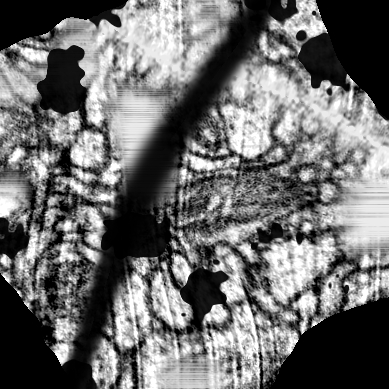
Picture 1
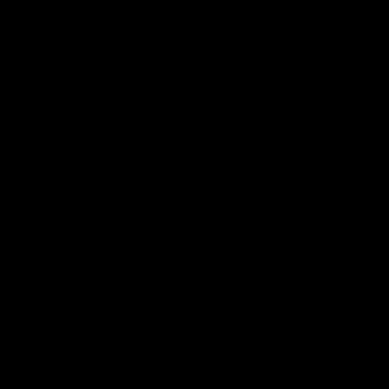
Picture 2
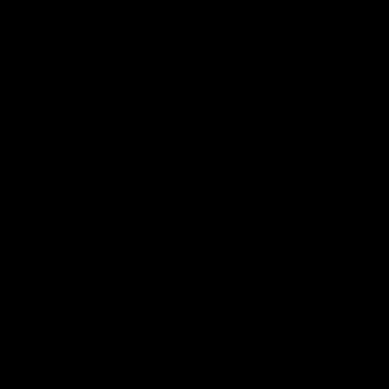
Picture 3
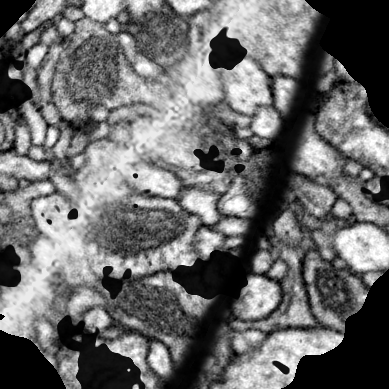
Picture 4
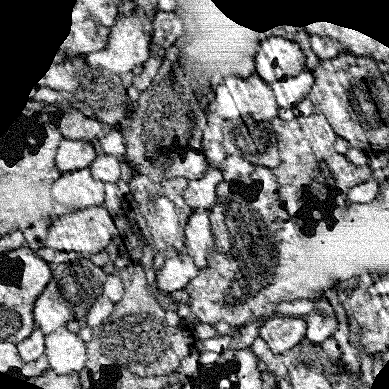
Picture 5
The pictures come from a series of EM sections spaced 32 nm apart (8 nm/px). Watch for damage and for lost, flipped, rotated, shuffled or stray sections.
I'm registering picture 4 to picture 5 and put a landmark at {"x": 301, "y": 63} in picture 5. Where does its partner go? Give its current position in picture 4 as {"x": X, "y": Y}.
{"x": 241, "y": 316}

